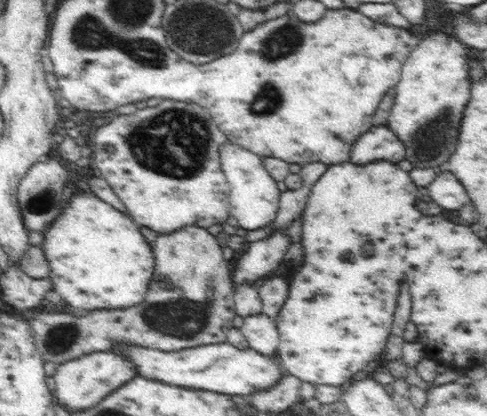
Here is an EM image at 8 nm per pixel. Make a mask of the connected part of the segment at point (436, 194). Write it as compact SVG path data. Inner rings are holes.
M443 169L426 186L427 199L443 206L445 210L459 210L463 204L469 202L469 196L465 188L459 184L459 180L453 176L452 171Z

